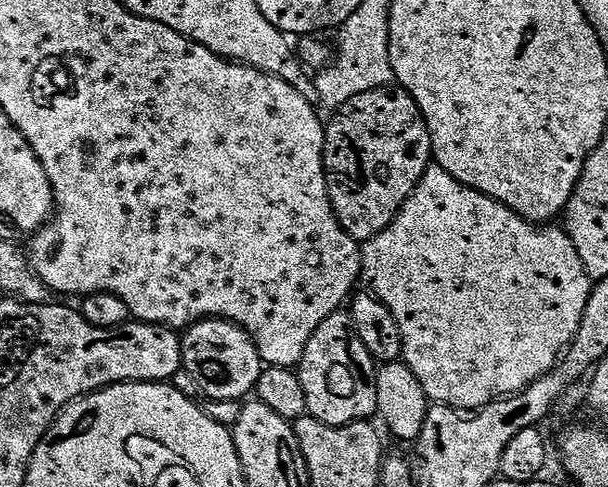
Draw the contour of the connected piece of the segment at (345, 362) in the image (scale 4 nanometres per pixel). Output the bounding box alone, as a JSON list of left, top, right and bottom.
[296,312,377,425]

